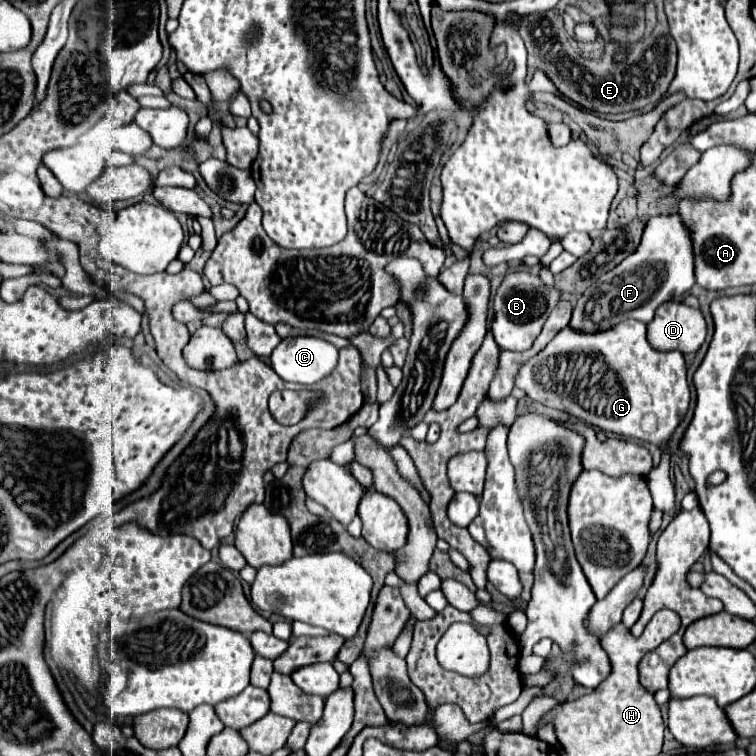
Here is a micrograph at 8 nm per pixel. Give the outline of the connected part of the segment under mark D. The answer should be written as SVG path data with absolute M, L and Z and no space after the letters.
M667 301L667 303L659 305L659 309L655 311L655 319L647 325L647 339L649 339L651 347L657 351L695 353L703 345L705 333L707 333L707 325L705 325L701 311L693 309L685 303L677 303L677 301Z

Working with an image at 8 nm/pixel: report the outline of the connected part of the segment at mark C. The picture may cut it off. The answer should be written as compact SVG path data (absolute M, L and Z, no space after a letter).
M287 337L271 353L275 373L291 383L313 385L337 365L339 349L317 337Z

